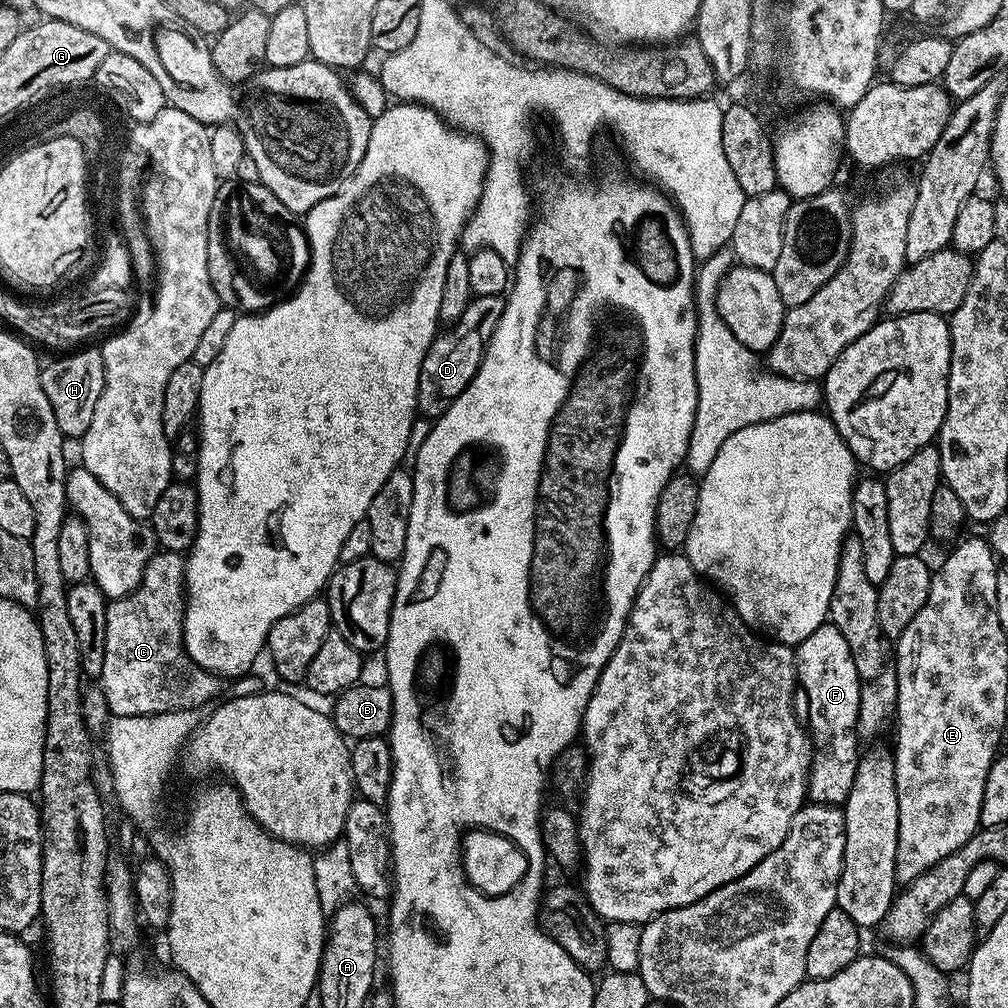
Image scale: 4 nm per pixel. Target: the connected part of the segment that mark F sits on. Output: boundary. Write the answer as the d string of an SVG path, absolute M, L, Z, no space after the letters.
M830 622L818 626L810 638L806 638L795 649L796 674L801 689L808 691L810 710L806 726L813 748L812 767L808 774L807 799L814 804L827 804L829 806L843 805L850 794L850 786L854 782L856 761L858 759L859 739L856 735L858 714L858 698L860 697L860 683L858 670L854 670L854 658L850 658L850 646L846 646L846 638L842 638L840 631Z

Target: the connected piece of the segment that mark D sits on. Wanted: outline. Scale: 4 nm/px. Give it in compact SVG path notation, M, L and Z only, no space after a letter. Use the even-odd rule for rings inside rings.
M477 296L468 305L458 318L456 324L447 330L441 331L428 347L426 358L422 358L422 370L418 374L418 394L416 406L421 417L435 418L445 410L470 386L474 374L480 369L484 357L484 350L488 339L494 334L498 322L502 318L505 297Z

